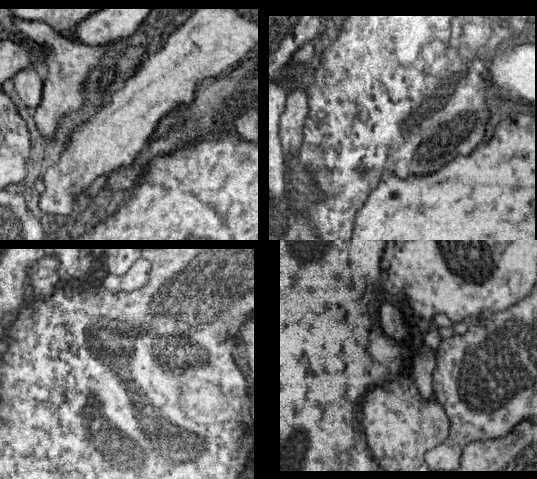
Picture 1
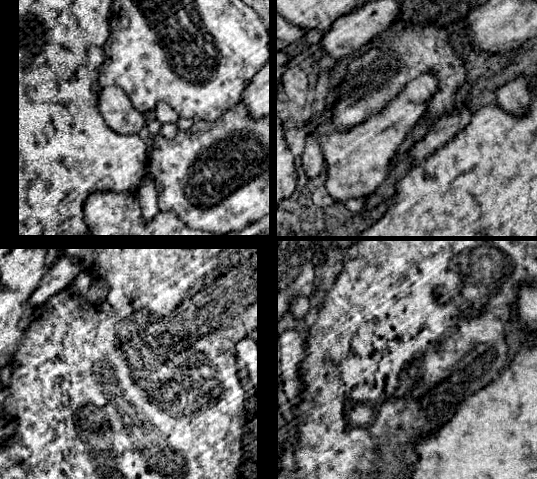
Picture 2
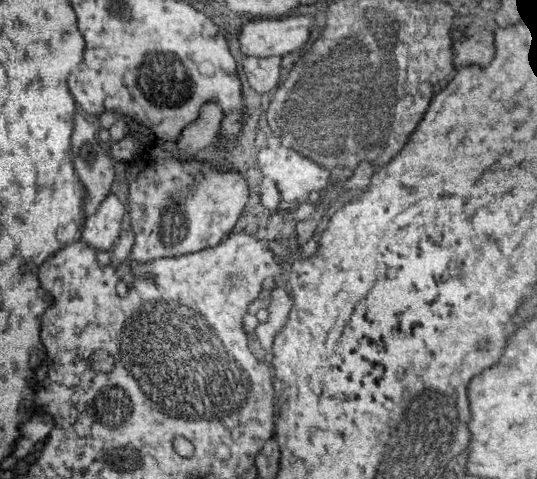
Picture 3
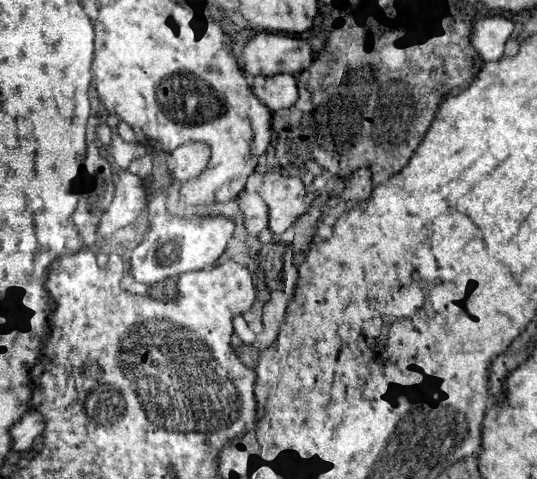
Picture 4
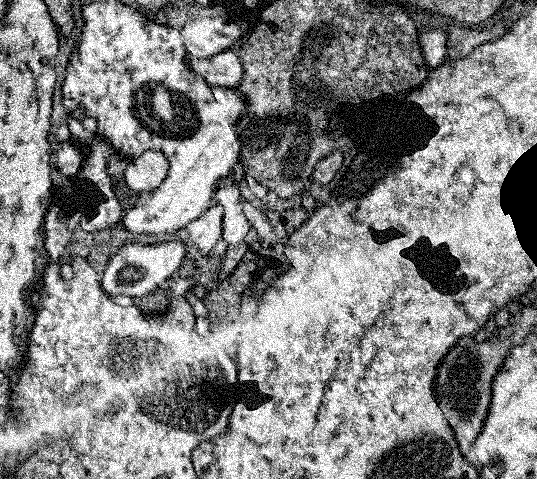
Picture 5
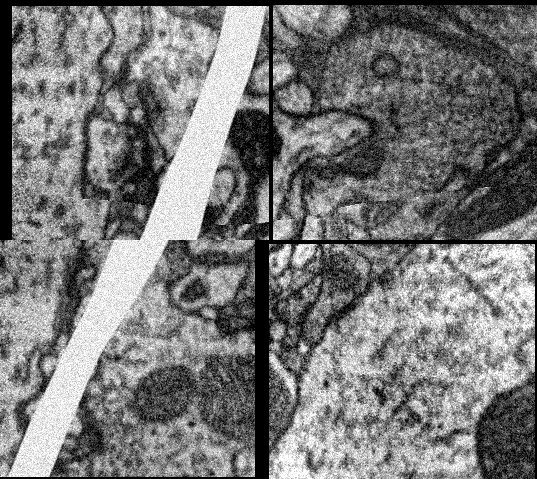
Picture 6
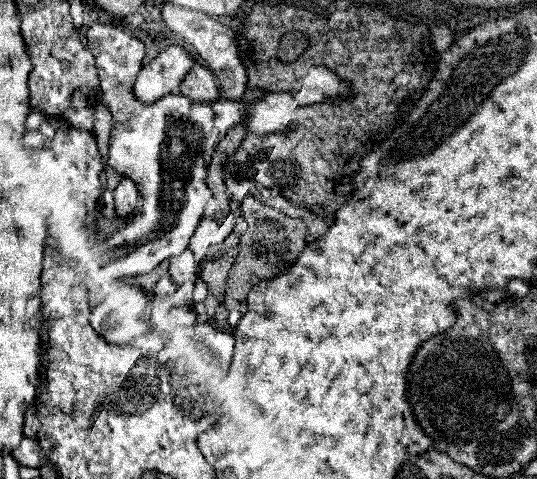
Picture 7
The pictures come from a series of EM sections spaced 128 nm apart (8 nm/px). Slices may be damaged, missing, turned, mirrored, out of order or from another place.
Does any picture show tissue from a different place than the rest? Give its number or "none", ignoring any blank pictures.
none

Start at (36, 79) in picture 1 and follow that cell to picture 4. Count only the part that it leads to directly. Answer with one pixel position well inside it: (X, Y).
(279, 93)

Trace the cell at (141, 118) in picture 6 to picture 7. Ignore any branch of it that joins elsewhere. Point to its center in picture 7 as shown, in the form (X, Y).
(60, 63)

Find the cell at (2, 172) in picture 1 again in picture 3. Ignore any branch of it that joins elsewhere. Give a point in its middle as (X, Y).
(177, 208)

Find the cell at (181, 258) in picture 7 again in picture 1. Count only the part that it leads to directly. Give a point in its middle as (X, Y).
(68, 63)

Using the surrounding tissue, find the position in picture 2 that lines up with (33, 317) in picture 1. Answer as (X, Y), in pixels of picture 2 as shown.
(30, 345)

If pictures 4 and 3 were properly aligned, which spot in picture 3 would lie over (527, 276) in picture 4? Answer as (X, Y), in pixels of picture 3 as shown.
(520, 263)

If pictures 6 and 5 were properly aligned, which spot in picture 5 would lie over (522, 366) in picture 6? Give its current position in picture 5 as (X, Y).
(456, 311)

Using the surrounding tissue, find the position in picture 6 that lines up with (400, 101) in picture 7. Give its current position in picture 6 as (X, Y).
(472, 160)

